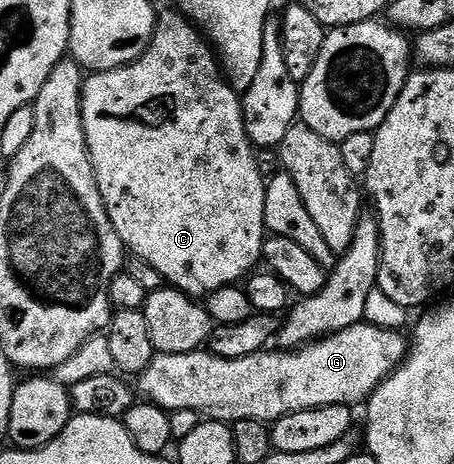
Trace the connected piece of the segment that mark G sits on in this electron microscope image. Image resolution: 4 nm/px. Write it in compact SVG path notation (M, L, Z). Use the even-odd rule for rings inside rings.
M370 320L357 322L352 328L344 328L317 342L310 342L299 350L267 348L261 354L240 356L240 360L228 360L216 356L209 350L193 350L179 354L155 353L152 364L137 375L136 390L147 402L155 402L167 412L191 410L203 419L212 422L233 424L240 420L256 420L273 424L289 414L304 412L325 406L361 407L374 393L376 388L392 377L398 367L406 360L408 338L394 330L373 326Z

